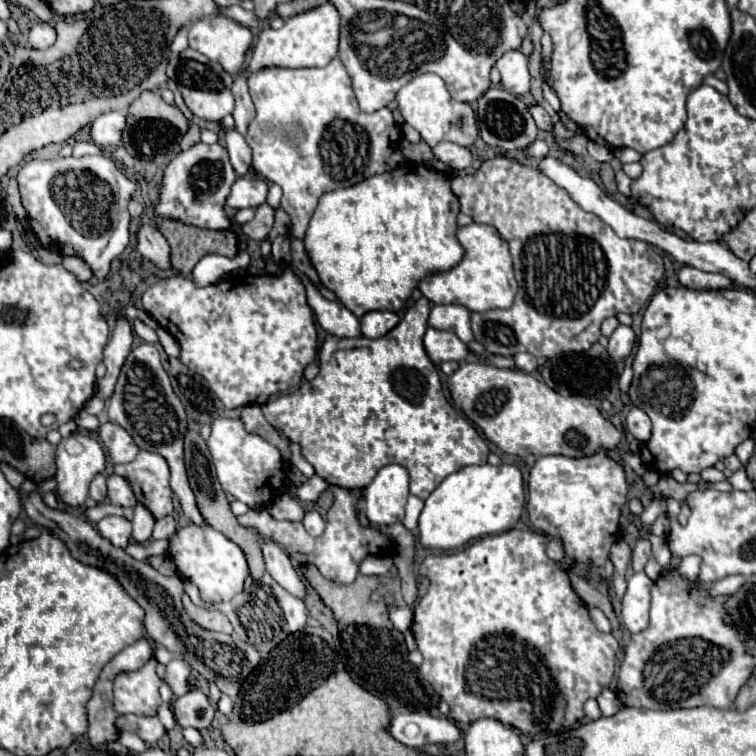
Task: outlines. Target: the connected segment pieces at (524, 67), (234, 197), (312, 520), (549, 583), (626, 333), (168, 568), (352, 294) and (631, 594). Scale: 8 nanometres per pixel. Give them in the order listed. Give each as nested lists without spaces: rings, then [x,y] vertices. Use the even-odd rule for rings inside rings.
[[[512,49],[506,51],[498,61],[496,67],[502,75],[502,85],[506,91],[514,95],[526,95],[530,89],[530,75],[528,75],[528,59],[522,51]]]
[[[238,177],[232,185],[232,193],[226,201],[226,205],[234,209],[246,209],[246,207],[260,207],[266,203],[268,197],[268,183],[262,177]]]
[[[308,511],[308,513],[304,515],[302,523],[304,523],[306,531],[308,531],[310,535],[314,535],[314,537],[320,537],[320,535],[324,533],[324,519],[322,519],[322,515],[320,515],[318,511]]]
[[[510,529],[498,535],[488,535],[482,537],[470,545],[466,545],[462,551],[452,553],[452,555],[428,555],[422,565],[420,565],[420,573],[430,577],[430,587],[426,591],[426,595],[422,597],[416,613],[414,613],[414,621],[412,621],[412,631],[414,637],[418,641],[418,649],[424,657],[422,667],[420,667],[420,675],[424,681],[428,681],[434,691],[448,703],[450,713],[448,717],[452,721],[456,721],[458,725],[468,725],[474,719],[482,719],[482,717],[494,717],[498,721],[502,721],[504,725],[516,727],[520,733],[542,733],[542,731],[552,731],[558,733],[562,729],[572,727],[574,723],[578,723],[584,717],[584,701],[588,697],[598,697],[598,693],[612,681],[614,677],[614,669],[616,669],[616,651],[620,649],[618,641],[608,633],[600,633],[590,615],[586,605],[582,603],[582,599],[572,591],[570,581],[566,571],[560,567],[560,563],[552,561],[546,555],[546,535],[540,531],[528,531],[528,529]]]
[[[620,325],[612,335],[610,335],[610,343],[608,343],[608,355],[614,359],[614,361],[624,361],[632,349],[634,349],[634,343],[636,343],[636,335],[630,327],[626,325]]]
[[[148,557],[148,563],[150,563],[156,571],[160,571],[162,575],[168,575],[168,577],[178,575],[178,571],[176,571],[176,567],[174,567],[174,561],[168,559],[168,557]]]
[[[408,163],[408,165],[402,165],[402,167],[394,169],[394,171],[386,171],[386,173],[374,175],[374,177],[370,177],[370,179],[364,179],[362,183],[356,183],[354,187],[344,187],[344,189],[330,191],[330,193],[322,195],[322,199],[320,199],[320,203],[318,203],[318,207],[316,207],[316,211],[314,211],[312,219],[310,219],[310,223],[308,223],[306,237],[304,237],[304,247],[306,247],[306,253],[308,253],[308,257],[310,257],[310,263],[314,265],[316,273],[318,273],[320,283],[322,283],[326,289],[330,289],[332,293],[336,293],[338,301],[340,301],[348,311],[352,311],[358,319],[360,319],[364,313],[368,313],[368,311],[378,311],[378,309],[380,309],[380,311],[396,311],[396,313],[398,313],[398,311],[404,309],[408,297],[412,295],[412,291],[414,291],[414,287],[418,285],[420,279],[424,279],[426,275],[438,273],[438,271],[448,271],[448,269],[452,269],[454,265],[460,263],[460,259],[462,259],[462,255],[464,255],[464,249],[462,249],[462,245],[460,245],[458,239],[456,239],[456,229],[458,229],[458,225],[456,225],[456,215],[458,215],[458,213],[460,213],[460,211],[458,211],[458,201],[456,201],[452,189],[450,189],[450,177],[448,177],[446,173],[442,175],[440,171],[434,171],[434,169],[430,169],[428,165],[422,165],[422,163]]]
[[[644,571],[628,579],[628,589],[622,597],[622,623],[630,633],[640,633],[650,623],[650,587],[652,579]]]

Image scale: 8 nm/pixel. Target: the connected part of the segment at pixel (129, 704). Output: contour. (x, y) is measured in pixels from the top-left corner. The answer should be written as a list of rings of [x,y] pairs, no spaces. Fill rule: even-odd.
[[[150,659],[138,671],[116,675],[112,707],[118,715],[156,715],[156,709],[162,703],[158,693],[162,679],[156,675],[156,665],[158,661]]]

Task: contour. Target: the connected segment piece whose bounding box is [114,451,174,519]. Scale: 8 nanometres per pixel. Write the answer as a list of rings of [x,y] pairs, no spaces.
[[[140,451],[134,461],[114,465],[114,471],[130,483],[138,503],[148,507],[156,519],[166,517],[174,511],[170,469],[162,455]]]

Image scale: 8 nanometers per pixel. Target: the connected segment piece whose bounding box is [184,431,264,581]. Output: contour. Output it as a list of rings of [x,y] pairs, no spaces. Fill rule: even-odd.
[[[188,431],[184,437],[184,457],[186,457],[186,471],[188,471],[188,479],[190,479],[190,487],[196,493],[196,501],[198,501],[198,509],[202,513],[202,517],[206,519],[206,523],[218,531],[222,531],[228,539],[232,539],[236,545],[242,547],[242,551],[246,553],[248,559],[248,567],[250,567],[250,575],[254,577],[254,581],[258,581],[264,575],[264,559],[262,559],[262,547],[258,537],[248,531],[246,527],[242,527],[236,519],[236,515],[230,511],[230,503],[226,493],[222,491],[216,475],[214,475],[214,465],[210,459],[210,451],[206,447],[206,441],[200,437],[200,433],[196,431]]]

